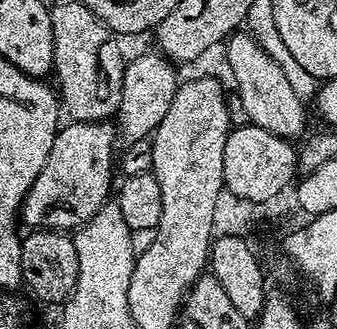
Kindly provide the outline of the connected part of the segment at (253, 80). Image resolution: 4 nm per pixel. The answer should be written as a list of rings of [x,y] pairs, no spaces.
[[[249,33],[232,34],[226,40],[226,47],[227,63],[231,66],[232,77],[239,82],[237,94],[245,105],[250,126],[260,127],[288,141],[298,140],[308,130],[307,111],[303,108],[306,106],[304,100],[293,93],[293,85],[289,85],[281,65],[277,65]]]

